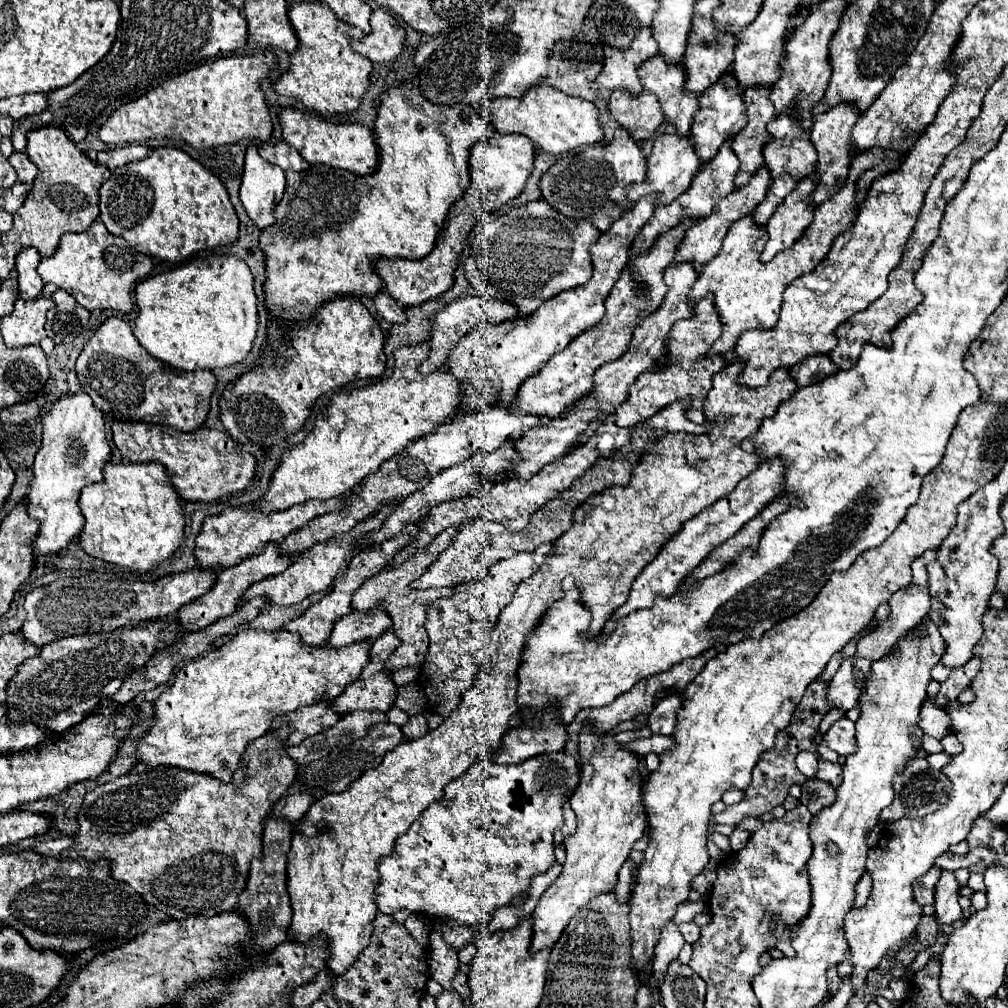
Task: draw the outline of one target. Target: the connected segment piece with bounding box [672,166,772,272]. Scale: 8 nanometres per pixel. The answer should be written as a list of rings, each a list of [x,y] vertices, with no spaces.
[[[766,166],[758,168],[756,174],[752,174],[752,180],[740,188],[736,188],[732,194],[728,194],[726,198],[722,198],[720,202],[716,202],[716,208],[712,210],[710,216],[702,218],[698,224],[694,224],[688,232],[686,232],[686,238],[680,242],[678,246],[678,252],[676,252],[676,258],[672,264],[678,264],[678,262],[684,262],[684,260],[690,260],[696,264],[696,272],[700,272],[704,268],[704,264],[708,260],[712,260],[720,248],[722,248],[722,240],[726,236],[726,232],[730,230],[730,226],[740,220],[742,216],[746,216],[748,212],[752,212],[764,198],[766,198],[766,192],[768,188],[772,186],[772,174],[766,170]]]

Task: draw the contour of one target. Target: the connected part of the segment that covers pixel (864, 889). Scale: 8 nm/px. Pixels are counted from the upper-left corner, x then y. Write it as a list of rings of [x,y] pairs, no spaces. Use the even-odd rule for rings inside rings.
[[[864,872],[862,880],[856,884],[856,898],[854,898],[854,908],[862,908],[866,904],[866,898],[870,894],[870,888],[872,888],[872,880],[870,880],[870,874]]]

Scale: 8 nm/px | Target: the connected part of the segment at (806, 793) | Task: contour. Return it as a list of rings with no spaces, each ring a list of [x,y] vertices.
[[[810,778],[802,784],[802,796],[800,796],[800,804],[804,804],[814,816],[820,814],[822,808],[832,806],[832,802],[836,800],[836,792],[832,790],[830,784],[824,784],[818,778]]]

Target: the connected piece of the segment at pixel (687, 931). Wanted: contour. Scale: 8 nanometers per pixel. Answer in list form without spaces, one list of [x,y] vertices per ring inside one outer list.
[[[684,922],[684,924],[680,924],[680,932],[682,932],[682,936],[686,938],[688,944],[694,944],[694,942],[698,940],[698,936],[700,936],[700,928],[698,928],[694,922]]]

